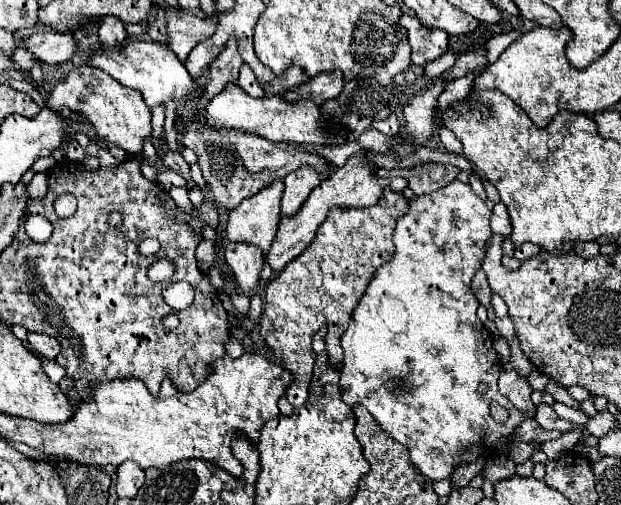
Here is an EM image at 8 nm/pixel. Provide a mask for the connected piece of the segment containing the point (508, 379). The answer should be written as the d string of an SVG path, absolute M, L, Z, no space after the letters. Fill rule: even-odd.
M508 364L502 368L502 374L500 374L500 392L502 396L506 396L518 410L524 412L526 418L534 418L534 412L536 412L536 406L532 404L530 400L530 386L524 378L518 376L518 372Z

